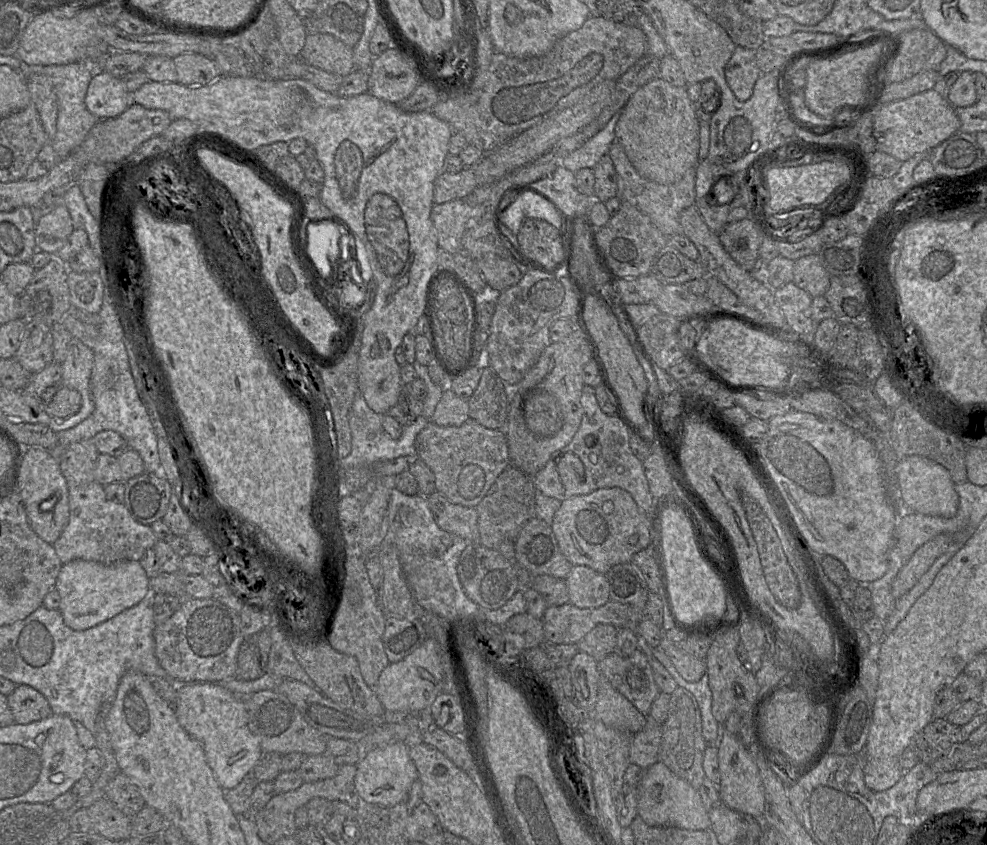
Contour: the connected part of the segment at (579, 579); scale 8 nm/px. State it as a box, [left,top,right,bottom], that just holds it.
[565,566,610,608]

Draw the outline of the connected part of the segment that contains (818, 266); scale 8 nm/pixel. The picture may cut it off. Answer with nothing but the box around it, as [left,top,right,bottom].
[793,254,830,297]

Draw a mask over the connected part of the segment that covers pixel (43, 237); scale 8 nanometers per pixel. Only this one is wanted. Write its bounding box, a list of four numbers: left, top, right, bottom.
[35,205,74,255]

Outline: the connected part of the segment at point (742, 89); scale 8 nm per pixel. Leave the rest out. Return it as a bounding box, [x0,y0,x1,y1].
[725,46,762,101]

